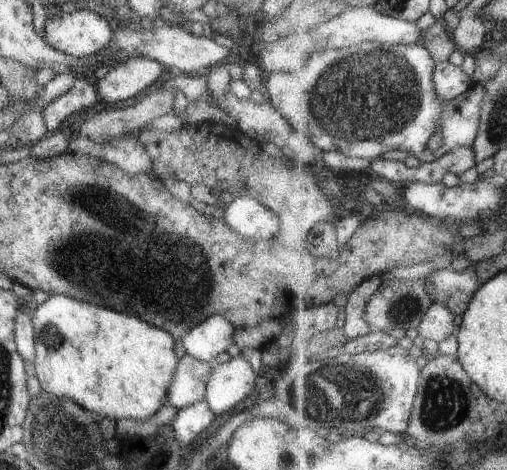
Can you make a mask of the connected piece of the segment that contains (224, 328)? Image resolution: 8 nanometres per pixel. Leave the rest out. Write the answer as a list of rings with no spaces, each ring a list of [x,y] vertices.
[[[213,314],[185,332],[180,340],[186,355],[214,363],[216,355],[233,342],[234,331],[235,328],[226,318]]]

